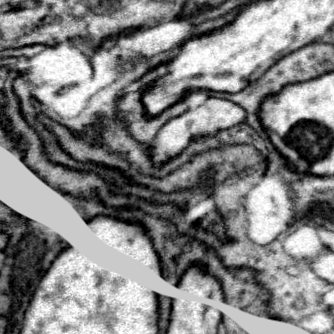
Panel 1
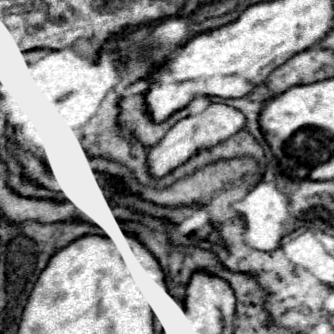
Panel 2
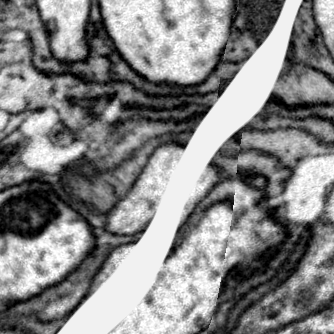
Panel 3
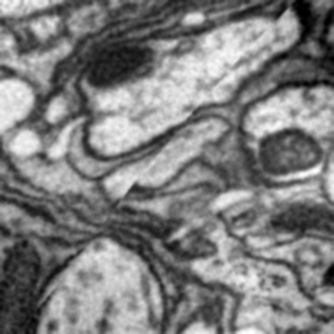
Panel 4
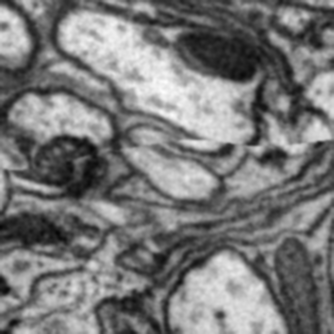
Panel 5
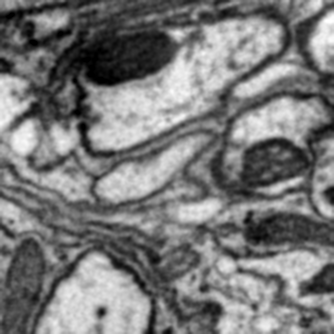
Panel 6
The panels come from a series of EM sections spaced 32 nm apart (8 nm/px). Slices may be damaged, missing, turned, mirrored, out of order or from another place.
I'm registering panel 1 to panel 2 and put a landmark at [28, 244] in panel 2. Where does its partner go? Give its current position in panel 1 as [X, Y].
[35, 245]

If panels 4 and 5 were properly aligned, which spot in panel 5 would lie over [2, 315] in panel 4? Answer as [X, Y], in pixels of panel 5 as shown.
[312, 309]

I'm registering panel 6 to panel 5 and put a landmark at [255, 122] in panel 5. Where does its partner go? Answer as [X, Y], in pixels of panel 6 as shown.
[90, 124]

